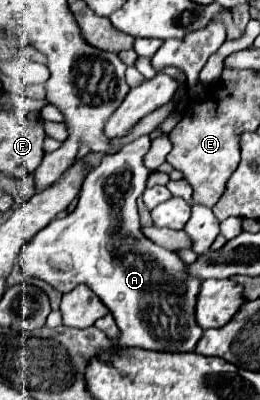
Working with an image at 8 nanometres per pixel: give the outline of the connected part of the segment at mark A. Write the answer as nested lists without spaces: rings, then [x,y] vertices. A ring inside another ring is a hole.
[[[143,135],[127,143],[121,153],[115,153],[113,157],[103,157],[99,167],[95,167],[83,181],[77,209],[63,219],[53,219],[31,241],[27,241],[19,253],[19,267],[25,277],[47,281],[53,289],[61,293],[69,293],[77,285],[87,285],[111,311],[119,327],[119,349],[141,347],[149,351],[189,353],[195,351],[195,345],[203,335],[203,329],[195,321],[195,303],[203,281],[189,275],[187,263],[175,251],[155,245],[141,233],[135,201],[145,191],[145,183],[149,177],[149,171],[143,165],[143,155],[149,151],[149,147],[151,139],[148,135]],[[101,261],[109,263],[113,271],[103,275],[99,271]]]

